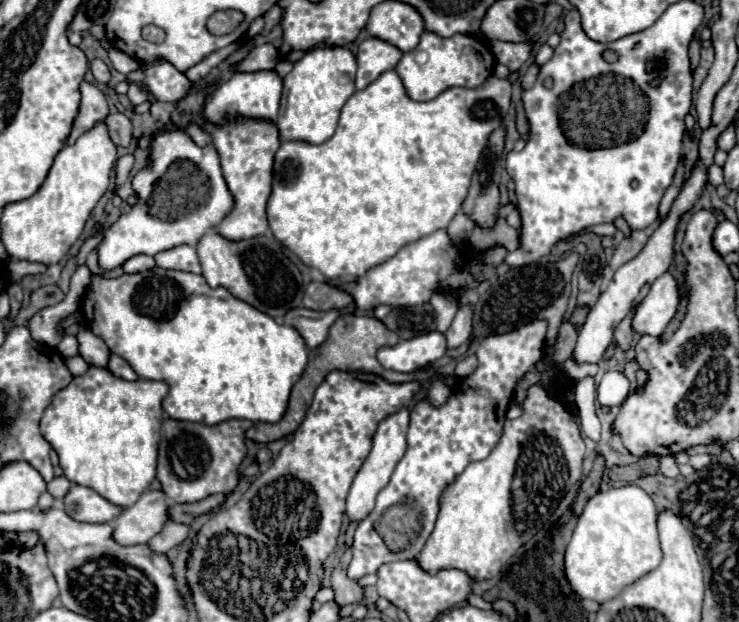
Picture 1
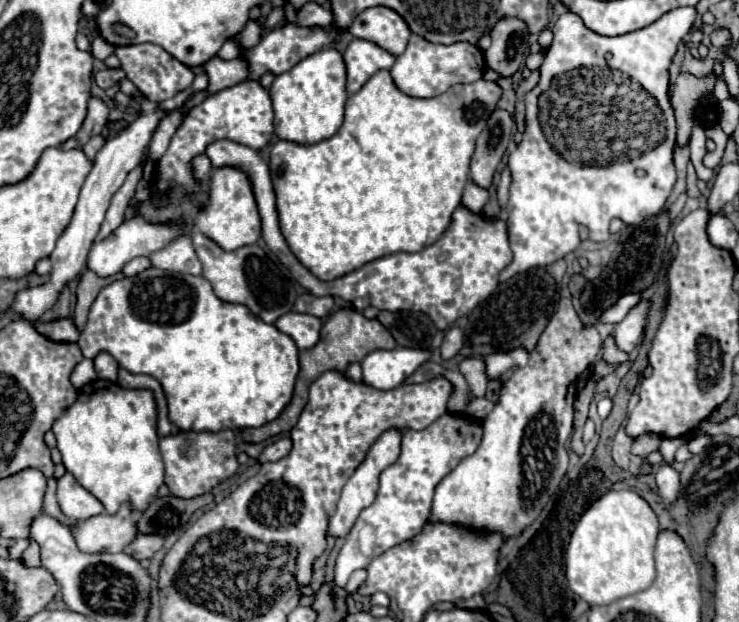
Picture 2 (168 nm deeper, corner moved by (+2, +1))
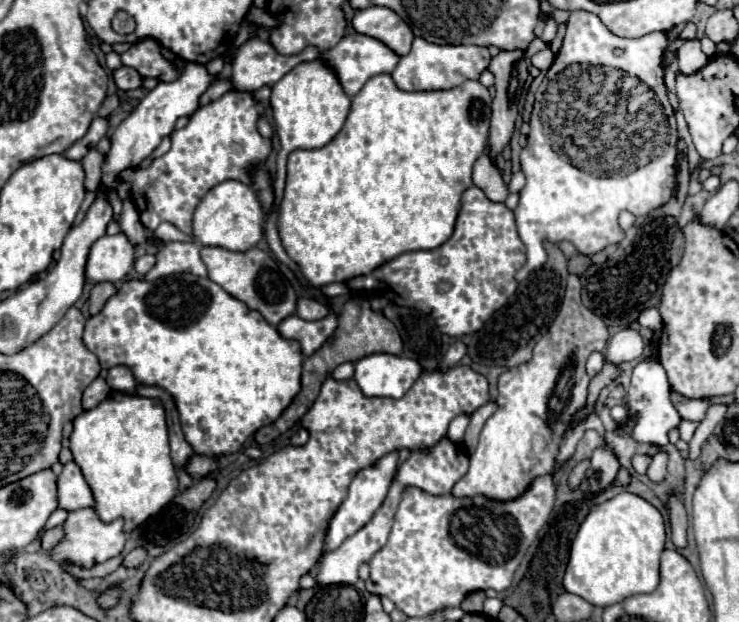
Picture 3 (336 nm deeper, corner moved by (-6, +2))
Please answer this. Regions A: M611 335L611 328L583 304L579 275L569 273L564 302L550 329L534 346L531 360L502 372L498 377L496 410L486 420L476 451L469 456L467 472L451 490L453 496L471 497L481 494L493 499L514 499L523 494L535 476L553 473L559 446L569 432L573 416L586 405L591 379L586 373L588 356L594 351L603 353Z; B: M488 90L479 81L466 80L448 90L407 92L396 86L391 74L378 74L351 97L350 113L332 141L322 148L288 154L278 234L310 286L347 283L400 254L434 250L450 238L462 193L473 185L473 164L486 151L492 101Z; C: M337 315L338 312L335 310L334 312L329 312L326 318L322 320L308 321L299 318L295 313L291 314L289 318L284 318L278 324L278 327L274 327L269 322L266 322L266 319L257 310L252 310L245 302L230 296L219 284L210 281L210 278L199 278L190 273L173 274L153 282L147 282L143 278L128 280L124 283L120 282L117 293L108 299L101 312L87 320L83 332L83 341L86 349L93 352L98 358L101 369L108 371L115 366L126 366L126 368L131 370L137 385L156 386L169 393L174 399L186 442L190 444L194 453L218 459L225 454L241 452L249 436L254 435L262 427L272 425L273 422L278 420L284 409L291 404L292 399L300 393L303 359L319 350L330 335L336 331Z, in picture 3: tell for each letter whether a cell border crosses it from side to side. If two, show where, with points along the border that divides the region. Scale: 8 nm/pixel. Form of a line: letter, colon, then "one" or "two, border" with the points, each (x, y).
A: one
B: one
C: two, border (277, 327), (277, 331), (282, 336), (294, 339), (298, 343), (304, 357)

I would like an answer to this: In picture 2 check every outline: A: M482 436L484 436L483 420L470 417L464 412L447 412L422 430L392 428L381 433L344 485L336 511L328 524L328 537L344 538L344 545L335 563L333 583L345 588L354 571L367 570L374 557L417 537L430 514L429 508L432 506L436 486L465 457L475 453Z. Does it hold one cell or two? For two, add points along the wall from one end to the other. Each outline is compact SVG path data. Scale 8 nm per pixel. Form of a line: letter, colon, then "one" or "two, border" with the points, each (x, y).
A: two, border (403, 430), (397, 458), (379, 475), (373, 500), (357, 516), (345, 538)

